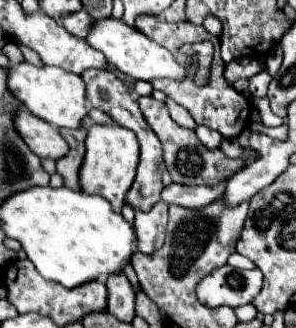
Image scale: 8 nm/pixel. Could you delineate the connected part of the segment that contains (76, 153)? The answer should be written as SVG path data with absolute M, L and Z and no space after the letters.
M86 127L80 129L62 129L64 141L68 141L68 153L56 161L56 171L64 177L64 185L70 189L80 189L78 185L78 169L84 159L84 139L86 139Z

